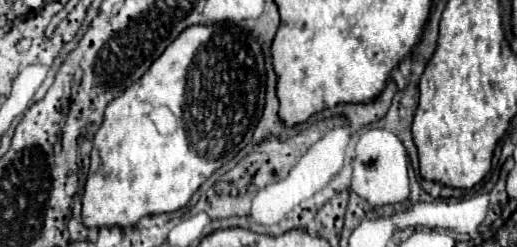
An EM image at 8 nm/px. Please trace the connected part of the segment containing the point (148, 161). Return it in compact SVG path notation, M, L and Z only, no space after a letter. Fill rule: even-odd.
M221 22L185 28L137 82L107 104L103 124L95 134L91 150L91 170L83 194L83 224L125 228L135 226L145 214L163 214L183 208L217 168L227 164L251 142L265 108L265 78L261 44L239 24ZM157 106L171 106L177 118L177 130L169 136L161 136L155 128L145 128L145 116Z

